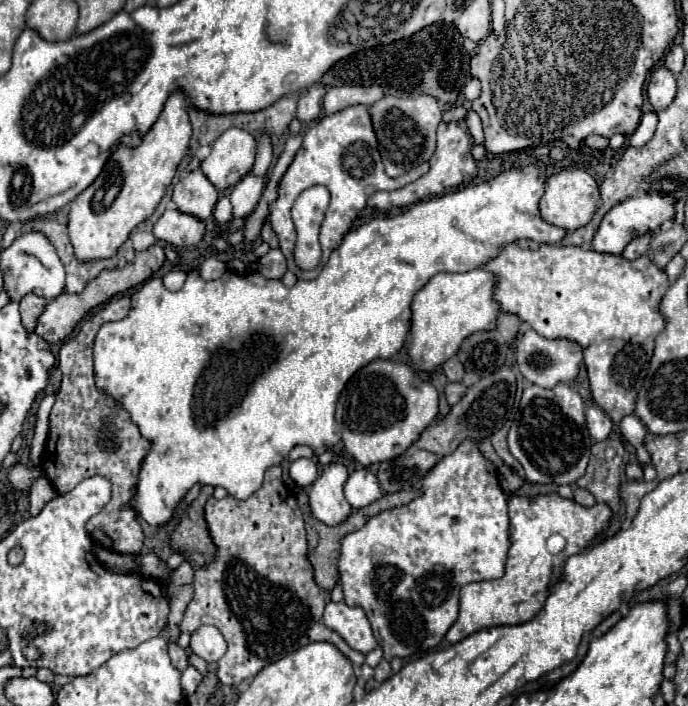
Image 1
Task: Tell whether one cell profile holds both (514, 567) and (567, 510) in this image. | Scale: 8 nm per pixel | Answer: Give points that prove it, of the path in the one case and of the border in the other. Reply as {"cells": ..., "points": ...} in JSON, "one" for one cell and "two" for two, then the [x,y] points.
{"cells":"one","points":[[526,556],[535,526],[552,520],[558,508]]}

